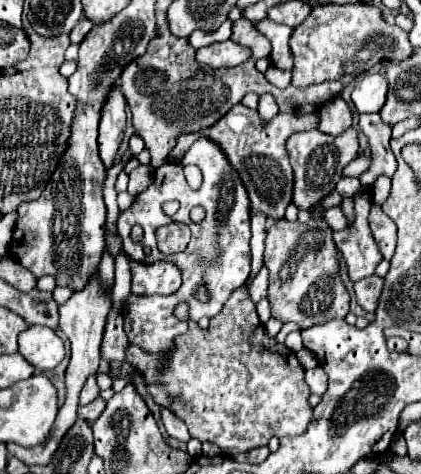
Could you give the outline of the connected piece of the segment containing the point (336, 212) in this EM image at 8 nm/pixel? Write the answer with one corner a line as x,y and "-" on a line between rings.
335,206
325,211
324,218
333,232
345,229
348,225
341,206

